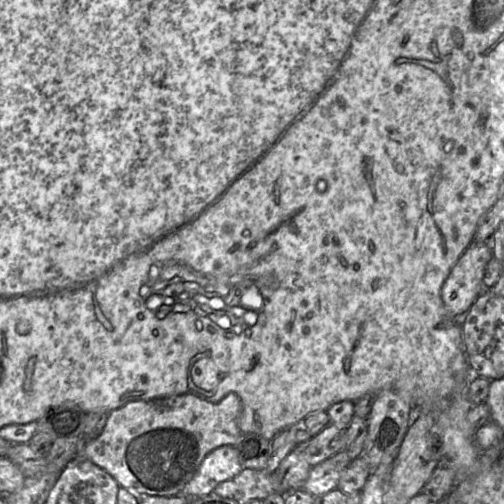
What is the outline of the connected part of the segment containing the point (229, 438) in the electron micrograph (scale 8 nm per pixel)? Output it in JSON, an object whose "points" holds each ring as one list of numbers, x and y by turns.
{"points":[[230,394,221,400,206,399,196,395,171,395,150,400,137,400,128,402,116,409,109,411,108,418,102,433,92,441,84,441,80,454,75,458,83,458,91,461,110,474,120,487,126,488,139,497,163,496,173,497,179,495,186,484,194,477,204,458,214,449,223,445,234,445,243,434,238,426,238,418,242,411,241,400,234,394]]}

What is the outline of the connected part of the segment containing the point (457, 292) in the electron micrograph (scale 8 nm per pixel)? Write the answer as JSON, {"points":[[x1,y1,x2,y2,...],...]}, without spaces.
{"points":[[491,240,490,243,471,242,451,268,441,288,442,301,451,314,462,318,478,296,484,291,484,272,491,257]]}

